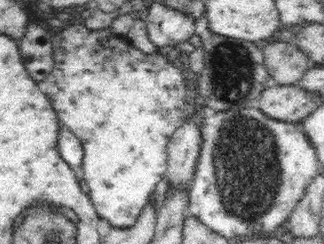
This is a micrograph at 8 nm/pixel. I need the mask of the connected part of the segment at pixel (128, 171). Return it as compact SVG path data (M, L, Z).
M73 21L66 28L53 31L52 40L54 71L40 83L40 87L46 91L62 125L66 125L84 145L81 168L84 181L90 187L89 196L97 217L107 219L114 228L132 227L166 173L170 136L184 121L180 109L184 107L188 84L184 80L183 68L178 63L170 63L158 51L146 55L132 46L126 37L112 32L111 27L92 31L84 22Z

